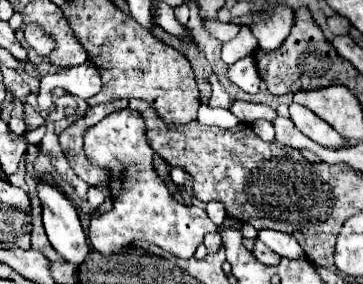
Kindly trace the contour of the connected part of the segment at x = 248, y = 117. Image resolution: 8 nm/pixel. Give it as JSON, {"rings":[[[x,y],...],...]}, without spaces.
{"rings":[[[234,101],[230,111],[243,123],[253,124],[258,119],[272,122],[277,117],[276,110],[268,105],[260,103],[246,103],[246,101]]]}

